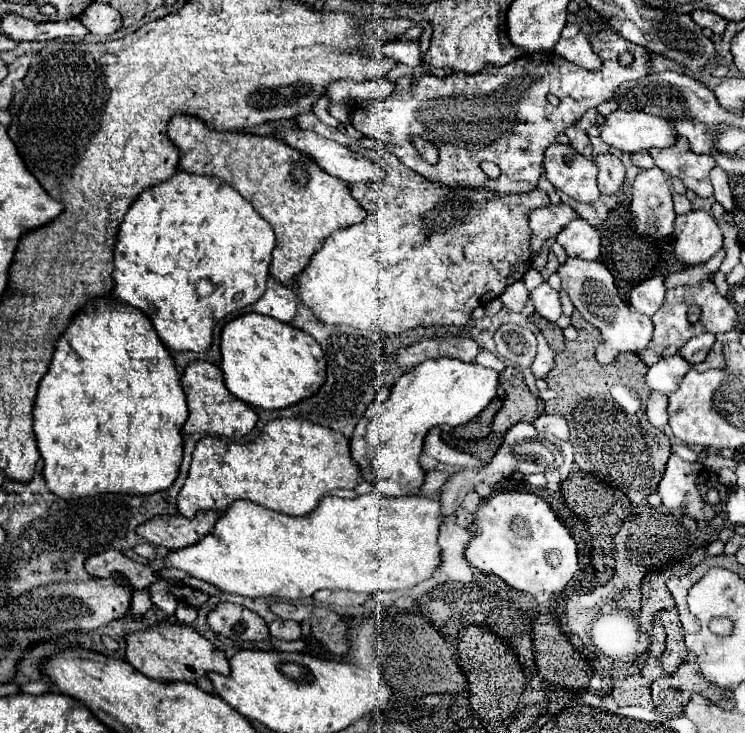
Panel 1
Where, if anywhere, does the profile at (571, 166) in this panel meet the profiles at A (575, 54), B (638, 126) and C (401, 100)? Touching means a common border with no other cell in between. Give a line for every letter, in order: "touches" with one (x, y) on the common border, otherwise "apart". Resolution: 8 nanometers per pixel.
A: apart
B: apart
C: touches (543, 156)

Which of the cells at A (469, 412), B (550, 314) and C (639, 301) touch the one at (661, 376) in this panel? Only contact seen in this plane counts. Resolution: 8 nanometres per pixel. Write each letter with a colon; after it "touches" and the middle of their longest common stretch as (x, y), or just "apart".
A: apart
B: apart
C: apart

